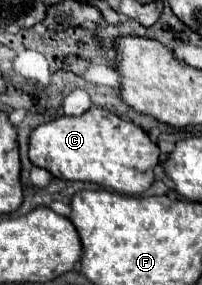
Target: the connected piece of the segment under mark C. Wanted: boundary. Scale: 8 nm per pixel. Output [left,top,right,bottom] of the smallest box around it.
[29,106,159,196]

